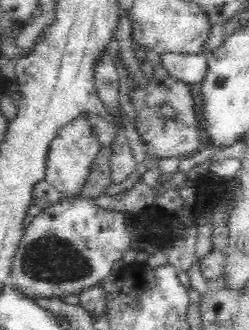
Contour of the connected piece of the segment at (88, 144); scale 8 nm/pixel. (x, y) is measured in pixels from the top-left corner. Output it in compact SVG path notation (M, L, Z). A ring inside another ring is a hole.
M88 113L81 114L65 124L61 128L56 139L50 144L48 159L46 162L45 182L52 184L61 194L62 198L70 198L73 194L79 194L91 167L93 166L99 150L101 150L101 141L97 140L97 136L93 133L91 119L88 118Z

